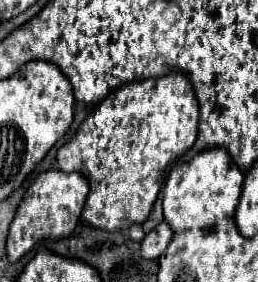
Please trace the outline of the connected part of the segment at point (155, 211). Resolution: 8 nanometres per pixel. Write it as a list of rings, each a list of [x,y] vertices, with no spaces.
[[[156,200],[156,202],[154,202],[154,208],[152,208],[150,216],[148,216],[148,220],[142,224],[144,232],[154,230],[154,228],[156,228],[156,226],[158,226],[162,220],[164,220],[164,218],[162,218],[162,200]]]

